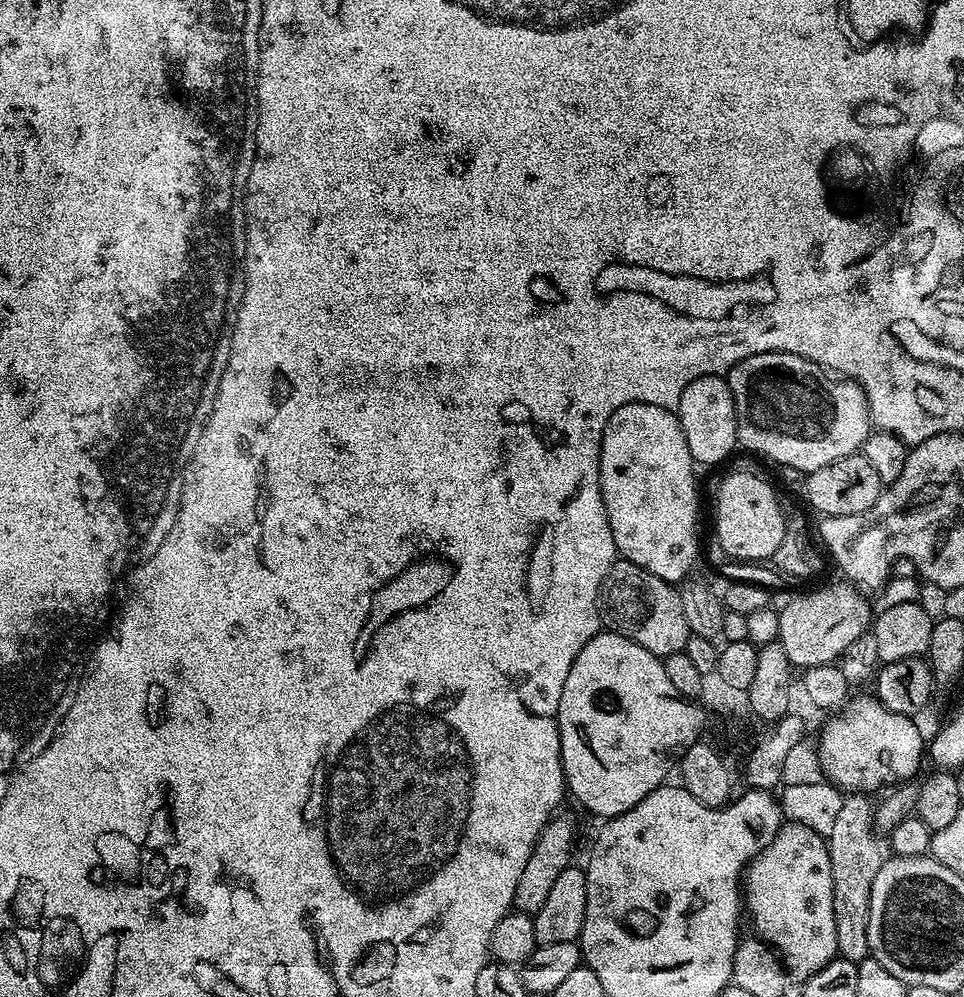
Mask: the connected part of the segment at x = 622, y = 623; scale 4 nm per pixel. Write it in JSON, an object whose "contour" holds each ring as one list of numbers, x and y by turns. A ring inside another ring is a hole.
{"contour":[[620,558,613,564,602,585,600,602,605,617,613,620,615,631,621,636,629,636,650,654,661,658,685,651,690,635,685,611,682,610,681,589,668,584,662,578,634,566,630,561]]}

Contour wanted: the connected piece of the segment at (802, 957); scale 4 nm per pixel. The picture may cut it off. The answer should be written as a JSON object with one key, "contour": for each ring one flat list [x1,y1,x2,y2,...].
{"contour":[[784,822,778,834,757,856,749,861,742,877,742,904,746,916,752,919,752,928,759,939,771,944,784,961,784,967,793,981,809,980,822,966,837,959,838,934,834,930,834,878,830,866,828,842,810,826]]}

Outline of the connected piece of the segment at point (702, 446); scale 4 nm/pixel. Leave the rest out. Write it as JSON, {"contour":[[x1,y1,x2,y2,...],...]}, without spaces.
{"contour":[[723,375,694,378,694,382,690,382,686,390,682,390,682,398,674,411,676,417,680,419,682,434,686,434,686,446,690,446,690,454,697,465,720,464,732,451,737,451,736,403,728,381]]}

